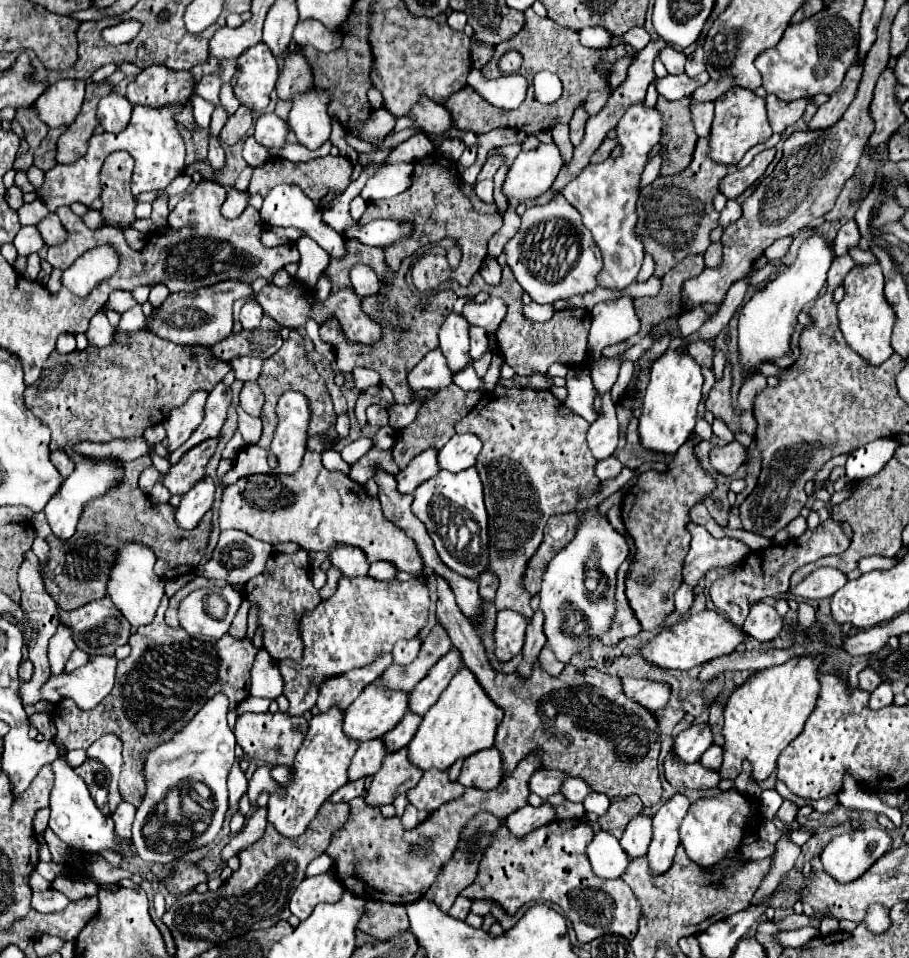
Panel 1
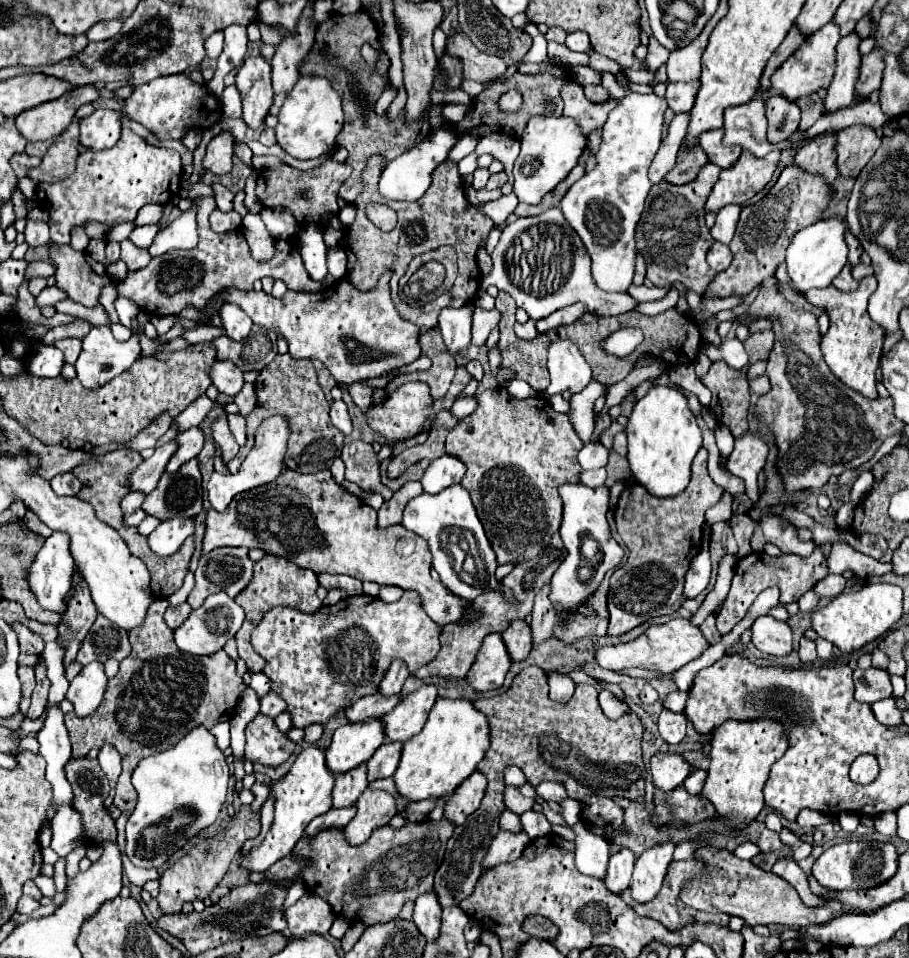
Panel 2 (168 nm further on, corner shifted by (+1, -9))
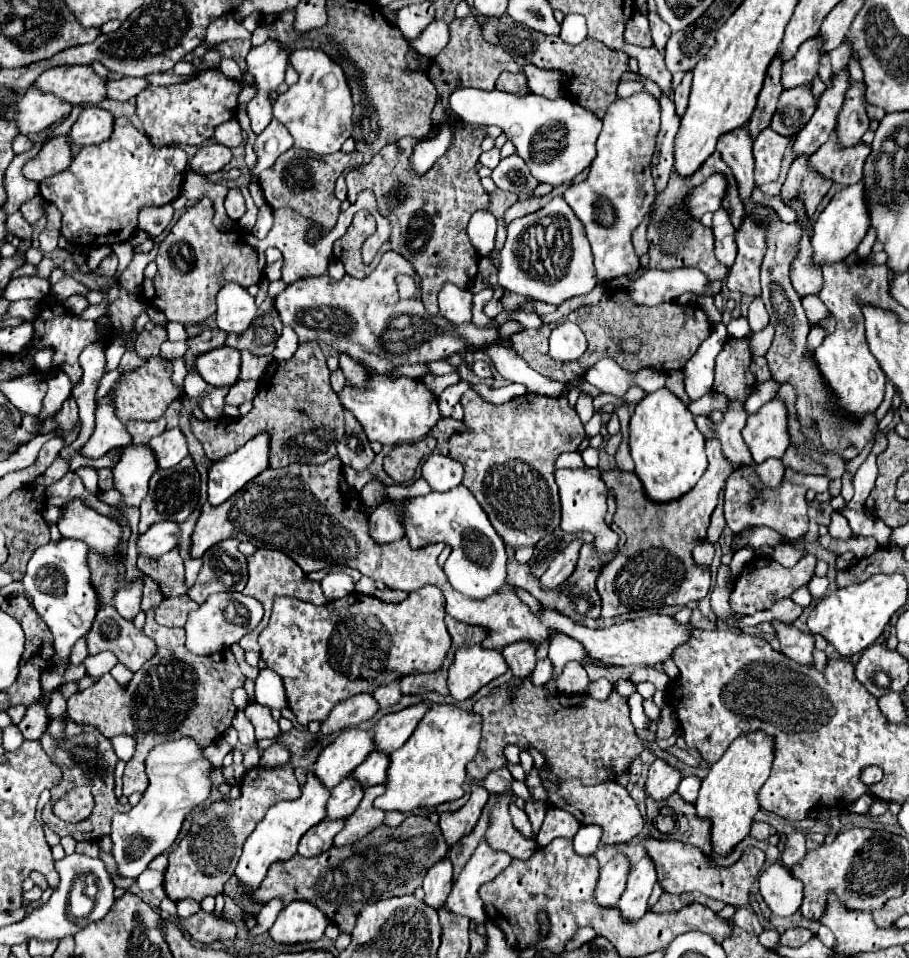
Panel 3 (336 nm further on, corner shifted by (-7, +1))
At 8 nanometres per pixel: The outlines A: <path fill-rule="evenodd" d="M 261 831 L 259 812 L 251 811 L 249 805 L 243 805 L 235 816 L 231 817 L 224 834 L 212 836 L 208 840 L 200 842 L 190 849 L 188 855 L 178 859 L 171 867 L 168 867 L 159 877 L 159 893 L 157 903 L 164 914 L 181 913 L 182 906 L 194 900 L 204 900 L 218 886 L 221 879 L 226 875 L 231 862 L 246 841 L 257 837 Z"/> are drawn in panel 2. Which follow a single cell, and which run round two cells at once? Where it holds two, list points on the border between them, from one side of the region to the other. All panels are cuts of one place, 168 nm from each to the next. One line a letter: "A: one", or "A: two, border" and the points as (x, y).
A: one

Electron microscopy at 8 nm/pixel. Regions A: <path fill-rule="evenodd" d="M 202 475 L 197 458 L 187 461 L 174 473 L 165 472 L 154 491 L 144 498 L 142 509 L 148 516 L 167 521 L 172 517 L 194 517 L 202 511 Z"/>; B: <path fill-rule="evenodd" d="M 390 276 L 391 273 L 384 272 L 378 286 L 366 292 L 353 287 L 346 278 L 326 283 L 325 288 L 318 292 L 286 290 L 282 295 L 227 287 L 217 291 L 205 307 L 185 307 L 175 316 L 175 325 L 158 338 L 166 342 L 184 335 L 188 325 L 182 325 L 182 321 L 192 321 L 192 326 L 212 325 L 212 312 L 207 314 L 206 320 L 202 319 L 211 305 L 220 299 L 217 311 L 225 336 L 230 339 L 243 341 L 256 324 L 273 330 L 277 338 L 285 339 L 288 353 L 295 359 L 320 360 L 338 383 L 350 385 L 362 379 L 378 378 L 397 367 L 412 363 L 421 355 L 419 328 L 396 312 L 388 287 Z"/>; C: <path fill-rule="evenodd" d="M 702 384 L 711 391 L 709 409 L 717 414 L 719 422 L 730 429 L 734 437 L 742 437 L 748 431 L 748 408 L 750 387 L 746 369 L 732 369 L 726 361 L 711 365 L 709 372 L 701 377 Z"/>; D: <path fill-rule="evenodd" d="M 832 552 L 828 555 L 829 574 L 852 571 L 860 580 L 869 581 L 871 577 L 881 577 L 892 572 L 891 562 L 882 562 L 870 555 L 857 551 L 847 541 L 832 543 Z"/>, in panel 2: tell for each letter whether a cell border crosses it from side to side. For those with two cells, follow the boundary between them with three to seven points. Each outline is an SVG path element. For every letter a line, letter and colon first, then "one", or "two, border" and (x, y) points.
A: one
B: two, border (218, 307), (227, 303), (234, 303), (255, 323)
C: one
D: one

